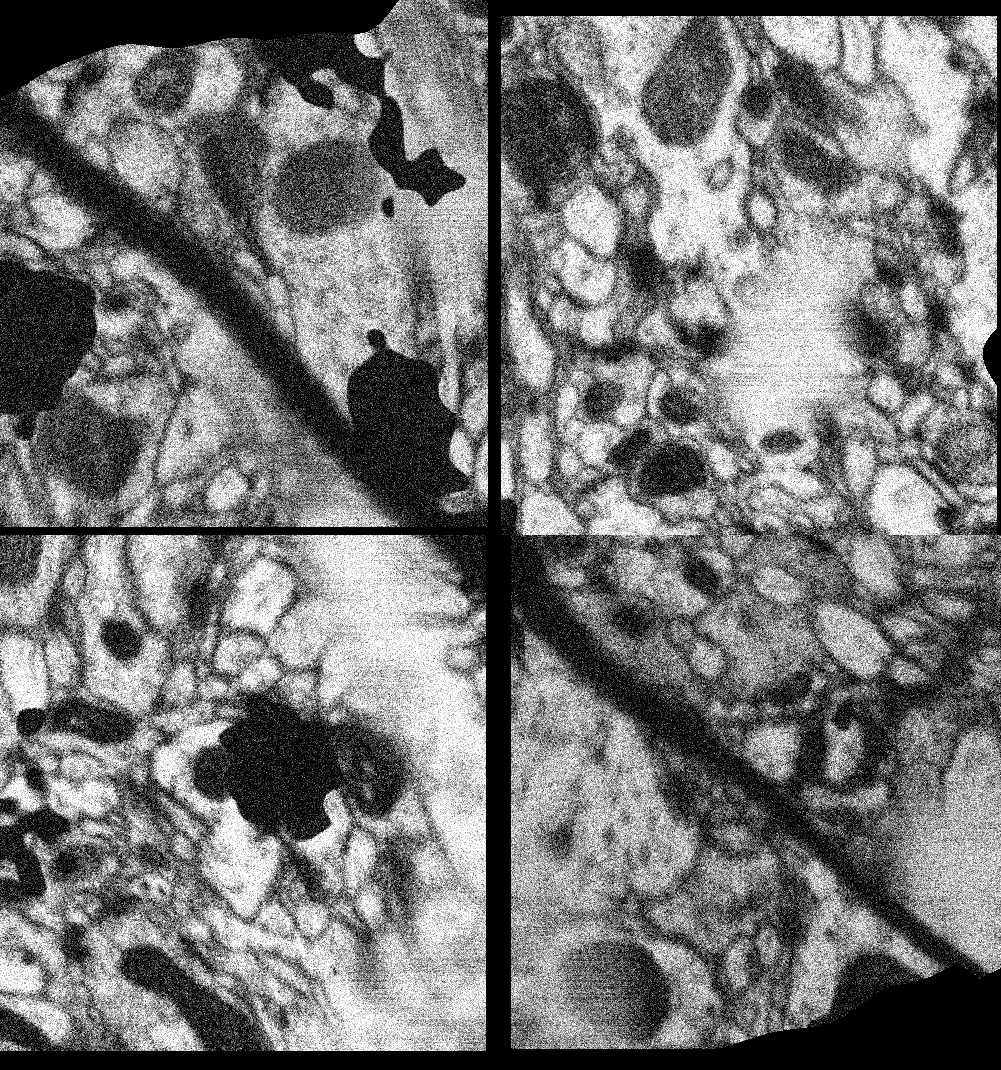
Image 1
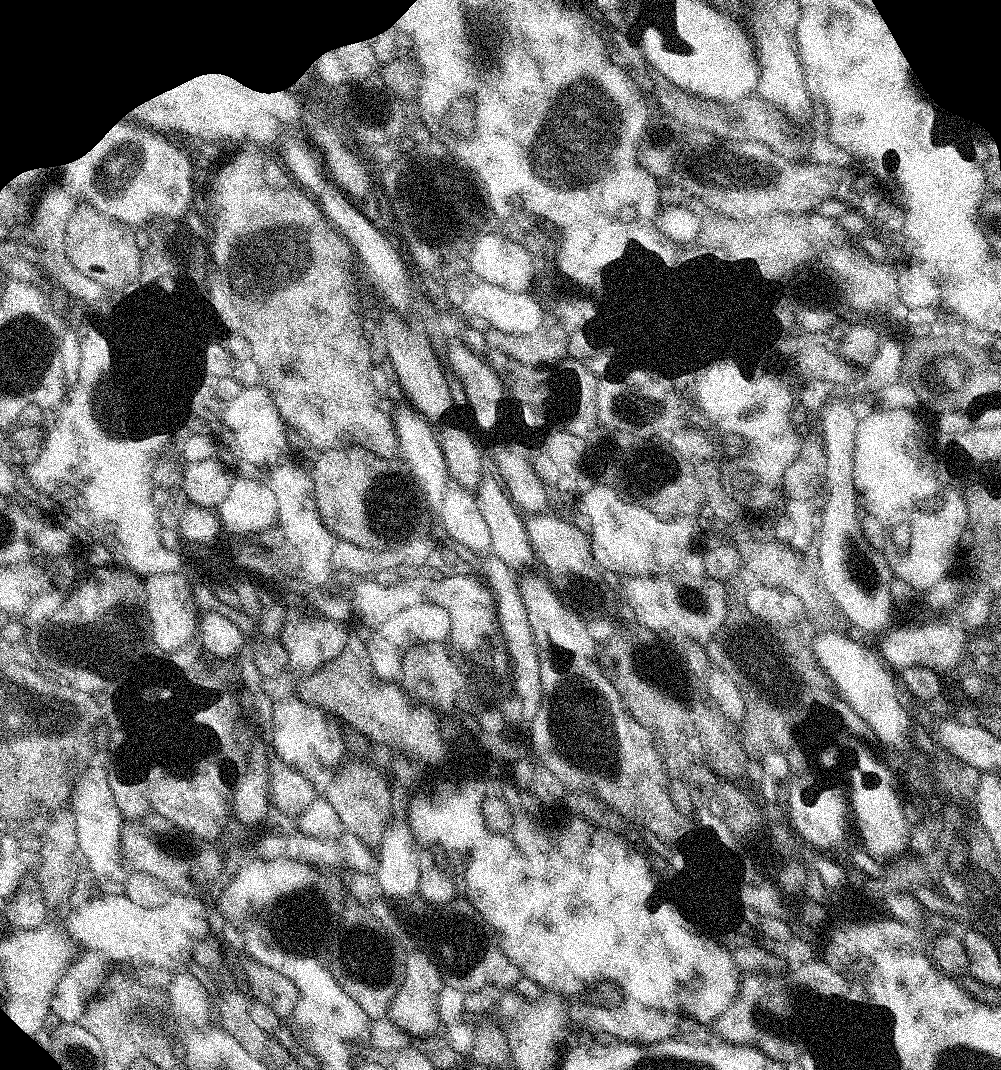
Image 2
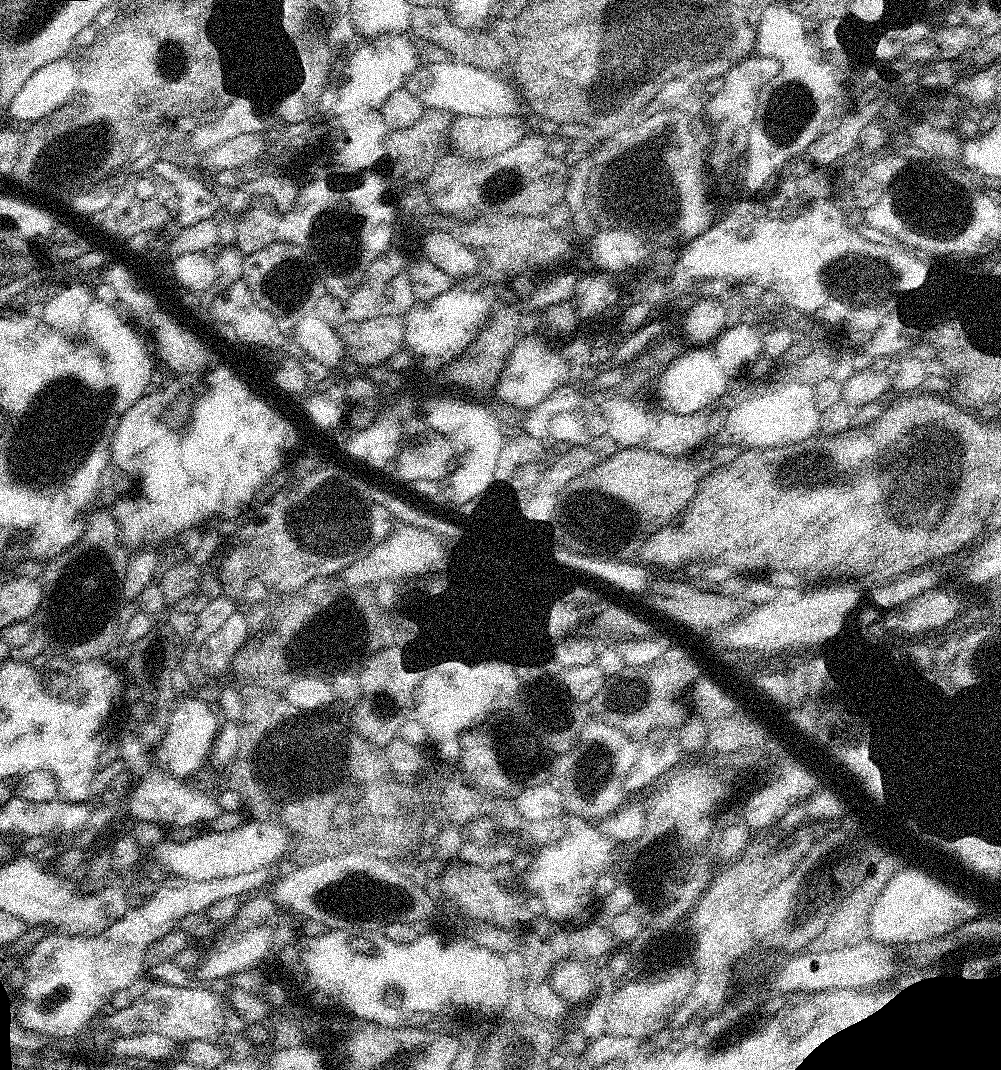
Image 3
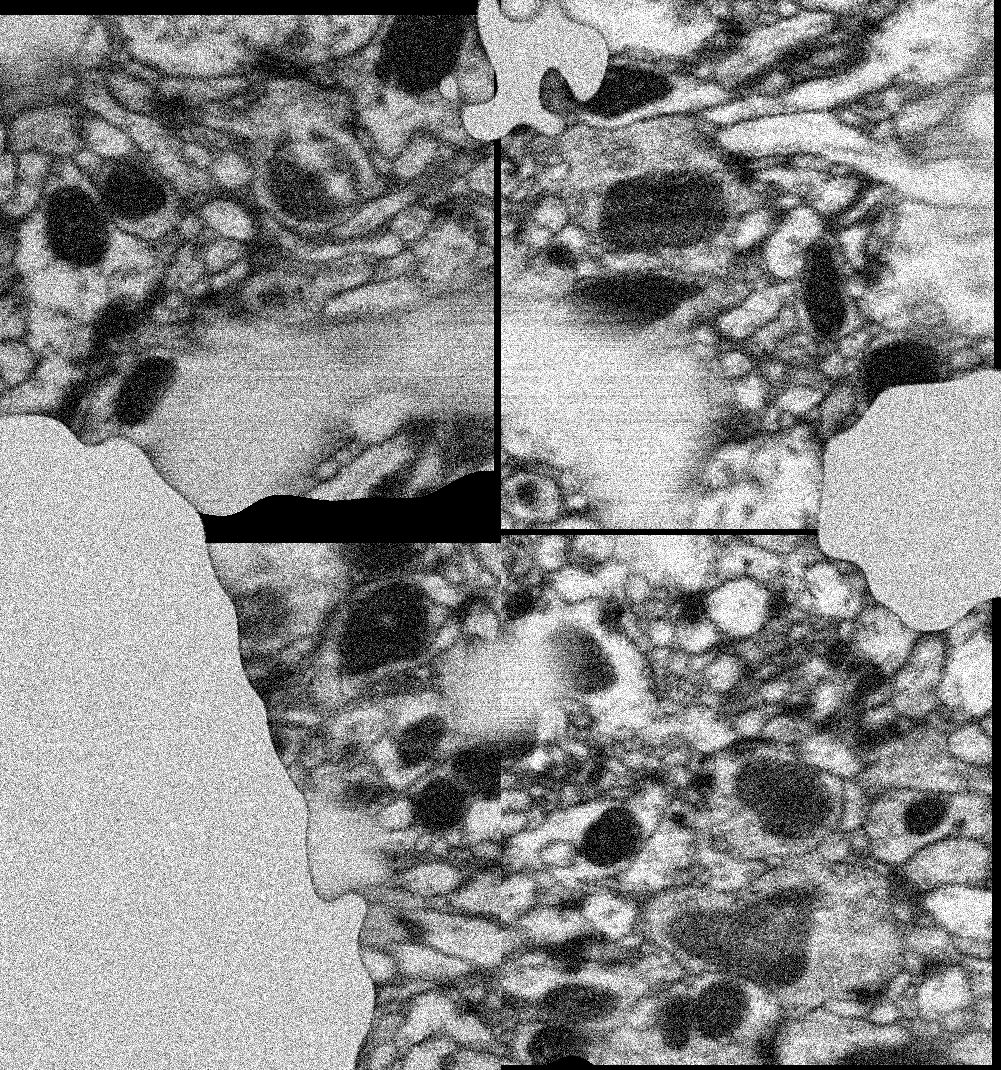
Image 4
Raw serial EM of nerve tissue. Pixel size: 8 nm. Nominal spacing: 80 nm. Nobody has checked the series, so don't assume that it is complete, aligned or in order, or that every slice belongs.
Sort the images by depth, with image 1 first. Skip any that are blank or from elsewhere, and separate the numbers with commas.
1, 2, 3, 4

